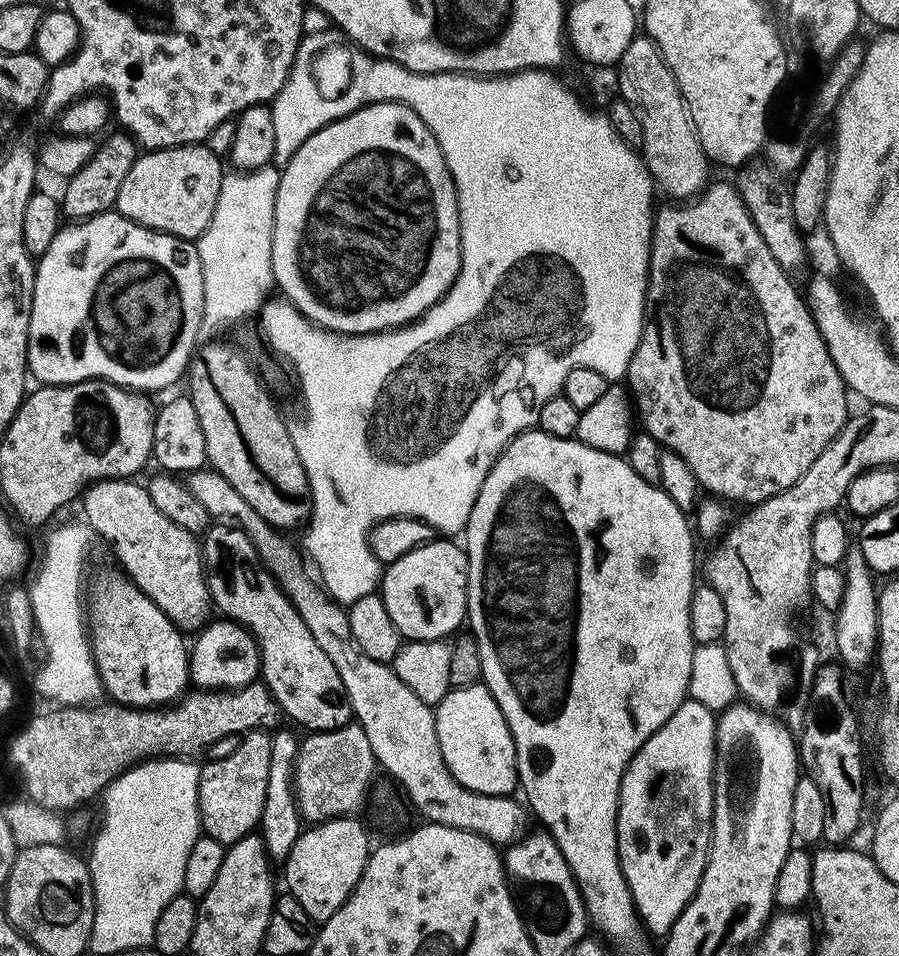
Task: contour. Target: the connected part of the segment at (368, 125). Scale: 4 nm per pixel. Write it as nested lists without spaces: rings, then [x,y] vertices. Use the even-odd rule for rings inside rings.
[[[382,102],[381,104],[365,104],[364,107],[354,110],[348,116],[335,120],[333,124],[327,124],[324,128],[312,135],[301,148],[290,158],[290,162],[283,165],[280,174],[280,185],[278,186],[278,194],[276,195],[276,205],[274,206],[274,226],[272,227],[272,278],[277,289],[282,291],[283,299],[286,299],[302,313],[303,316],[311,323],[317,324],[320,328],[325,328],[327,332],[341,332],[344,336],[365,336],[371,332],[387,332],[393,328],[407,326],[414,320],[419,320],[424,313],[431,310],[437,302],[439,302],[447,292],[452,289],[452,283],[456,280],[456,275],[460,269],[460,219],[458,218],[458,202],[456,201],[456,187],[452,181],[450,170],[446,166],[446,158],[442,154],[442,150],[438,146],[438,142],[434,138],[434,134],[426,126],[426,122],[422,122],[422,118],[418,118],[418,114],[414,114],[414,110],[410,110],[404,104],[396,102]]]

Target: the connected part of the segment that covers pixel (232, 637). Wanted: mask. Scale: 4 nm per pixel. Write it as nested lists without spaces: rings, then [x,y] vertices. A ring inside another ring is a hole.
[[[216,618],[205,623],[195,633],[196,641],[191,641],[188,653],[188,675],[191,683],[200,690],[235,690],[247,684],[257,683],[260,676],[260,651],[250,633],[241,624],[233,624],[227,618]]]

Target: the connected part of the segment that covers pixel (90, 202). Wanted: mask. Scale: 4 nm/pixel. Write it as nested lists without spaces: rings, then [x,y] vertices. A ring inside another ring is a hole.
[[[116,130],[113,136],[105,135],[96,144],[96,152],[73,176],[67,177],[62,195],[62,212],[69,221],[89,220],[103,212],[115,209],[118,190],[122,190],[122,181],[130,174],[138,155],[138,145],[127,132]],[[104,140],[104,141],[103,141]]]

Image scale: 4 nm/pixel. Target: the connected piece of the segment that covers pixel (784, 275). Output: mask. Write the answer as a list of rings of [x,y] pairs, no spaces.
[[[720,180],[709,183],[704,191],[691,200],[683,202],[664,202],[655,209],[652,221],[652,248],[648,251],[648,289],[644,299],[644,329],[640,335],[638,346],[630,358],[626,387],[632,397],[635,415],[642,423],[643,431],[649,432],[658,441],[661,449],[679,454],[694,470],[694,478],[698,478],[701,489],[709,497],[721,501],[733,500],[736,504],[751,506],[761,504],[774,494],[782,494],[818,459],[818,454],[830,446],[830,442],[842,430],[848,421],[848,396],[844,379],[838,374],[830,354],[826,350],[826,342],[822,342],[822,334],[808,309],[805,297],[796,293],[789,273],[770,254],[770,246],[762,240],[762,234],[751,220],[750,214],[740,197],[735,183]]]

